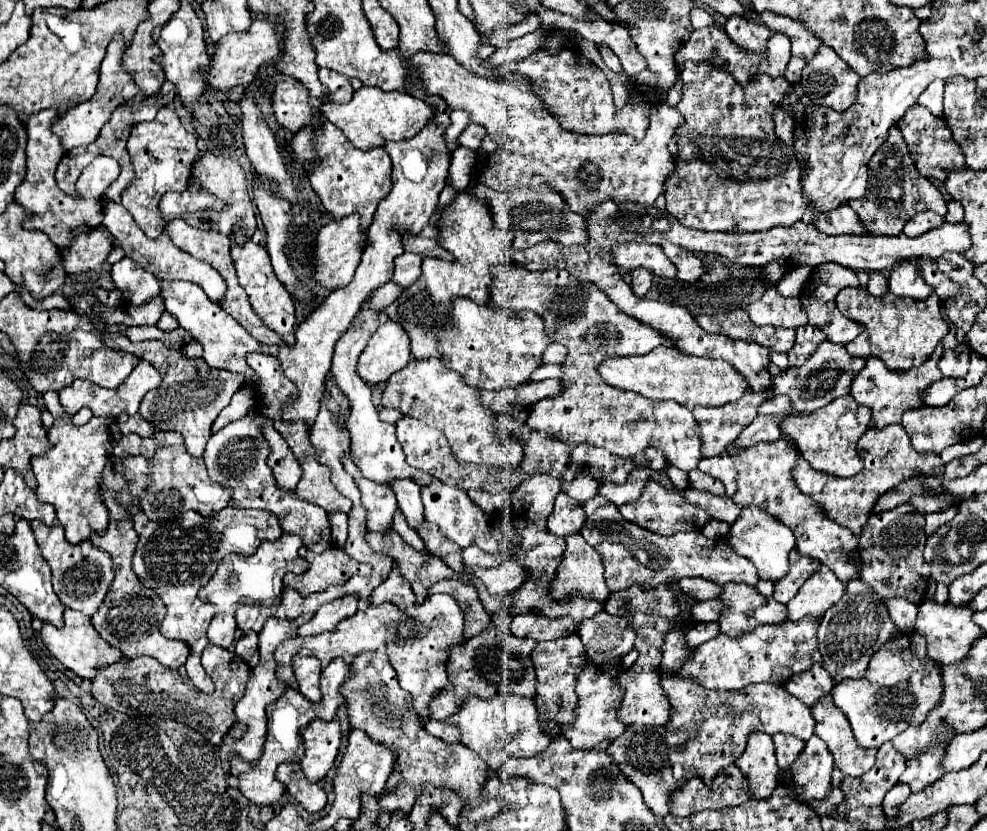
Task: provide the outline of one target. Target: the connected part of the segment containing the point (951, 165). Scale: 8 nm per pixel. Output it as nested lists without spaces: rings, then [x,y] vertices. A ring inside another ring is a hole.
[[[911,106],[905,116],[899,120],[899,128],[903,132],[903,138],[907,142],[907,148],[911,152],[911,158],[919,170],[921,176],[925,178],[939,178],[943,180],[947,176],[947,170],[963,170],[967,168],[965,156],[957,142],[951,136],[951,130],[943,118],[935,118],[925,106]]]

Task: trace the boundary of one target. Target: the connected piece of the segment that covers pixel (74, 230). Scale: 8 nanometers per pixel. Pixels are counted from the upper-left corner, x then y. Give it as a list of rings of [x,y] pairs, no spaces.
[[[45,108],[27,118],[27,122],[25,122],[25,128],[29,134],[27,176],[21,182],[21,186],[15,190],[15,202],[25,206],[25,210],[33,214],[23,226],[33,228],[33,230],[43,230],[61,250],[67,250],[67,246],[71,246],[75,236],[79,236],[87,230],[93,230],[101,224],[101,220],[103,220],[103,210],[101,210],[103,190],[107,190],[107,186],[111,186],[111,182],[119,176],[121,168],[119,168],[119,162],[115,162],[115,158],[99,156],[79,176],[79,180],[75,184],[77,196],[73,198],[69,194],[63,194],[55,182],[55,170],[65,152],[61,146],[61,138],[57,134],[53,134],[53,130],[51,130],[51,126],[57,122],[57,118],[59,118],[59,112],[55,108]]]

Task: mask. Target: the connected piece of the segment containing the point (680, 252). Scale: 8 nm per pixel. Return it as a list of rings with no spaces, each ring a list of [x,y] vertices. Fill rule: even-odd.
[[[663,242],[661,248],[667,254],[667,258],[677,266],[677,270],[679,270],[677,278],[681,278],[685,282],[695,282],[705,274],[705,266],[695,254],[687,252],[687,250],[671,244],[671,242]]]

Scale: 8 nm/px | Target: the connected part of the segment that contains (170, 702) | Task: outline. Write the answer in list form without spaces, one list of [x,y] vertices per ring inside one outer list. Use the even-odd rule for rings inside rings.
[[[227,650],[227,656],[233,656],[233,666],[231,666],[233,676],[223,680],[223,684],[217,686],[213,694],[203,694],[199,690],[193,690],[193,686],[181,680],[179,672],[159,666],[155,658],[123,660],[123,662],[99,668],[95,678],[91,680],[91,694],[99,704],[111,710],[133,714],[133,716],[157,714],[163,718],[173,718],[201,732],[211,744],[221,744],[223,736],[229,732],[229,728],[235,722],[233,706],[243,696],[247,678],[251,674],[251,668],[243,658],[239,658],[235,652],[229,652],[229,650]]]

